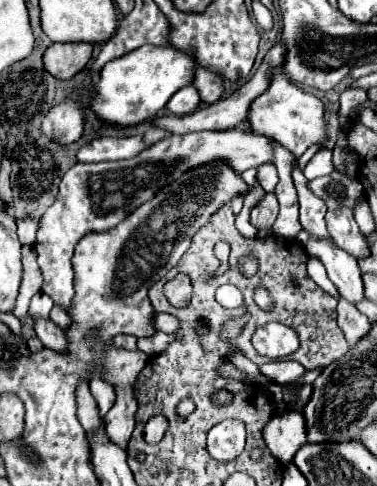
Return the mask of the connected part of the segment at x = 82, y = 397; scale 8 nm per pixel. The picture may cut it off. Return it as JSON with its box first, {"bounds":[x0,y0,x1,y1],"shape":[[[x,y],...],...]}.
{"bounds":[77,379,103,435],"shape":[[[81,379],[77,385],[77,417],[87,435],[95,433],[95,429],[99,429],[99,425],[103,425],[99,411],[97,411],[97,403],[89,391],[87,379]]]}

